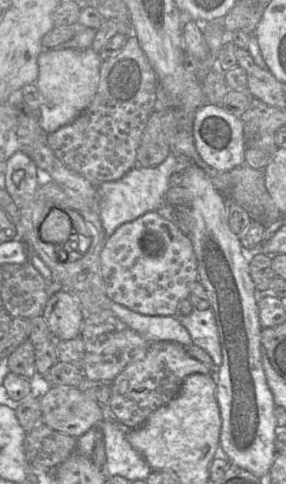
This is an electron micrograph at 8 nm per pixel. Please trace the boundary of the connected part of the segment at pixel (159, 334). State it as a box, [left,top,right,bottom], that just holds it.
[109,300,193,347]

